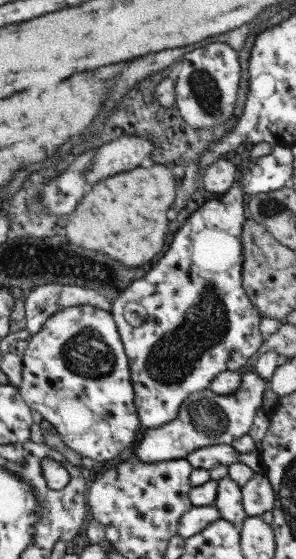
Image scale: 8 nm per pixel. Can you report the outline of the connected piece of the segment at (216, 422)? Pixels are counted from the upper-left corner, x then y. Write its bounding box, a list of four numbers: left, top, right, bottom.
[128,365,266,463]

